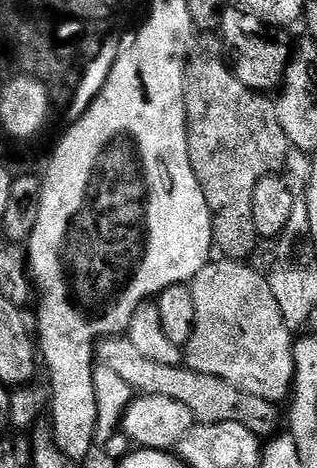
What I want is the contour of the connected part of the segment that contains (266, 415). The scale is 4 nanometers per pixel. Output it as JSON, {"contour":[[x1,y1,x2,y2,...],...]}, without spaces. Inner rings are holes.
{"contour":[[126,337,100,339,97,344,97,363,100,367,113,369,113,373,117,373,117,377,121,377,132,392,140,396,173,397,173,401,181,401,181,405,186,405,189,413,193,413,196,424,236,423,245,425,245,429,260,437,274,436,280,426,281,411,276,404,239,391,237,385,229,385,229,381,221,381,221,377,197,373,186,365,157,365,157,361,141,357,133,341]]}

